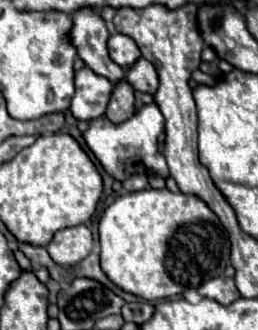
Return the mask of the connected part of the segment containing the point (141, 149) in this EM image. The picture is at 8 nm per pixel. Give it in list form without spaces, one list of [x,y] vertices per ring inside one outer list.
[[[157,103],[143,105],[139,111],[133,113],[123,123],[111,123],[105,115],[99,119],[91,119],[83,139],[93,155],[99,159],[103,169],[115,179],[125,181],[131,175],[145,173],[145,175],[159,175],[163,179],[169,177],[169,169],[165,163],[165,155],[159,151],[159,135],[165,127],[165,119],[157,107]]]

